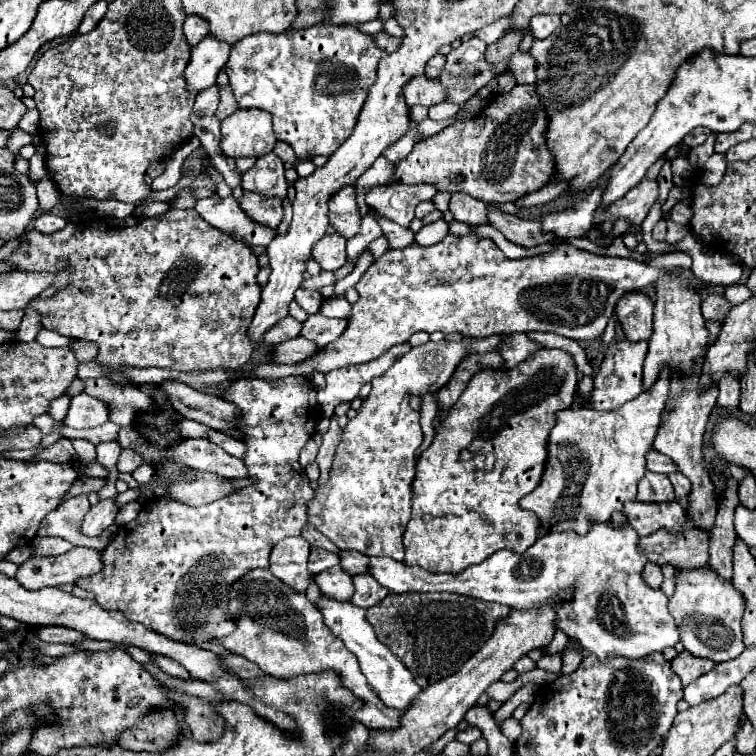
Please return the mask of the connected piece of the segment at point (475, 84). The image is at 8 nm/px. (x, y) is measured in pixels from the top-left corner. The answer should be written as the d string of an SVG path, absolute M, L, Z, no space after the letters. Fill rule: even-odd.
M472 37L446 55L446 67L440 75L440 83L446 87L448 101L466 103L478 89L508 67L510 61L500 63L500 67L488 65L484 51L484 41Z

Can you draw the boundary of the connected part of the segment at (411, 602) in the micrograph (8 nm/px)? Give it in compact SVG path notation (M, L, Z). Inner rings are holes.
M388 593L378 605L366 609L366 619L372 625L380 643L392 649L392 653L414 673L420 687L428 687L452 673L456 673L464 661L468 661L492 635L498 619L510 613L508 607L500 603L484 603L478 599L468 599L464 595L396 595Z

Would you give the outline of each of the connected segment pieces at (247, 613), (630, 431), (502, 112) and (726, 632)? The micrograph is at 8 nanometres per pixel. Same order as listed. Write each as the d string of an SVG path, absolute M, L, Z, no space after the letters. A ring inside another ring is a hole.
M254 569L246 573L236 585L232 585L228 613L236 619L236 629L228 637L216 639L214 643L246 657L264 673L278 679L292 679L298 675L334 669L340 675L342 685L350 689L360 701L364 701L360 709L352 711L352 719L364 723L368 729L378 731L394 731L400 727L402 711L384 707L384 703L380 703L378 695L368 687L356 655L346 649L340 637L328 631L322 621L322 613L306 599L306 595L300 595L290 587L284 587L284 583L276 581L270 571Z
M664 367L650 391L640 393L636 399L628 401L616 411L600 413L572 405L556 413L556 425L552 427L548 437L548 459L542 473L542 481L528 497L520 499L522 509L536 513L542 531L574 531L578 535L586 535L592 523L606 523L614 511L622 511L622 505L636 497L636 485L646 473L646 453L648 447L652 447L652 441L660 427L660 415L668 399L668 389L670 371Z
M516 85L510 93L492 97L480 115L454 121L444 131L418 141L410 155L394 165L394 181L428 183L438 191L466 193L484 203L516 201L552 179L552 155L544 139L546 119L534 85Z
M702 567L700 571L676 571L676 579L678 585L668 603L668 611L680 629L684 649L696 657L712 659L714 663L736 659L736 655L744 651L740 625L744 597L710 567Z

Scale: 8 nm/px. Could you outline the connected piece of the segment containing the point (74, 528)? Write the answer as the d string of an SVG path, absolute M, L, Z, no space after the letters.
M78 495L72 499L66 499L56 511L48 513L42 519L40 533L48 537L62 537L70 541L73 546L85 546L103 551L108 543L101 541L97 537L84 537L80 535L80 523L88 511L90 503L86 495Z

